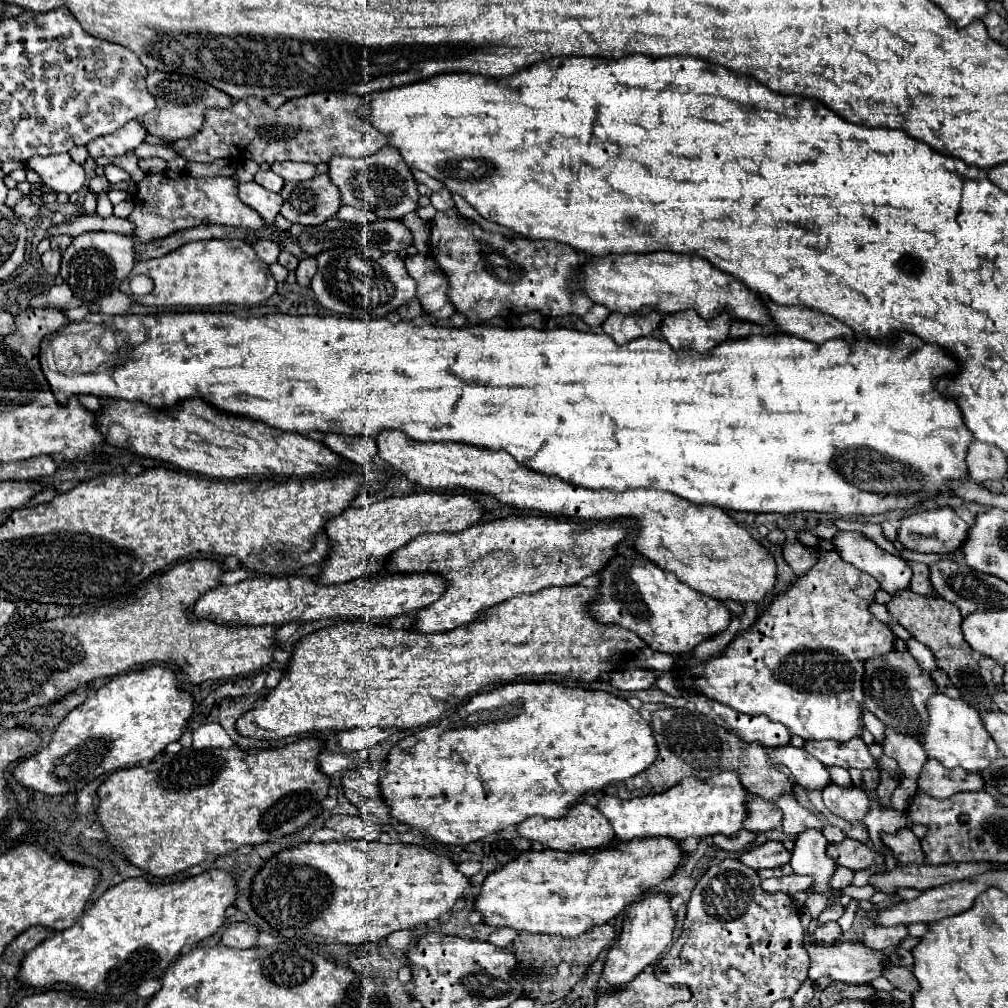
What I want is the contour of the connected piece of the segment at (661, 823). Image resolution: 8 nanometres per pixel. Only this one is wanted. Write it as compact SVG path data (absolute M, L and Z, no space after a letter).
M721 772L709 780L683 778L679 784L661 794L649 794L633 800L619 800L605 794L597 802L597 808L611 822L615 836L621 842L643 836L669 836L673 840L685 840L689 836L739 832L747 816L747 796L749 792L745 792L735 772Z

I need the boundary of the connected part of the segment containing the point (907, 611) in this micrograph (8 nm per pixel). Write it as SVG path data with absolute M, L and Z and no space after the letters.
M903 590L903 592L895 592L893 598L885 604L889 614L905 628L909 630L909 634L919 640L921 644L925 644L935 660L937 666L951 678L951 682L961 690L961 698L979 710L989 710L985 708L985 694L991 694L995 686L1003 686L1003 666L999 666L995 660L989 660L989 656L981 656L979 652L973 652L973 648L969 648L969 644L965 642L963 634L961 634L961 614L959 608L955 604L949 604L947 600L943 600L941 596L921 596L915 594L913 590Z

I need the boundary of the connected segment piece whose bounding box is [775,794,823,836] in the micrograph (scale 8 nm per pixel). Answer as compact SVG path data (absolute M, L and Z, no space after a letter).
M793 794L779 796L775 800L775 804L783 810L783 824L781 824L781 828L783 828L783 832L787 836L795 836L795 834L799 834L799 832L803 832L807 828L819 828L819 830L823 830L821 820L813 812L809 812L807 808L803 808L795 800Z

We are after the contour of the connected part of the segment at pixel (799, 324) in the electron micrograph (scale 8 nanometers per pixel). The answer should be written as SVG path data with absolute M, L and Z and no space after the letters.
M767 302L767 308L775 324L785 334L801 336L805 340L813 340L815 344L823 344L831 338L845 338L849 344L857 340L851 328L845 328L845 324L833 320L833 316L829 314L801 306L779 306L775 302Z

